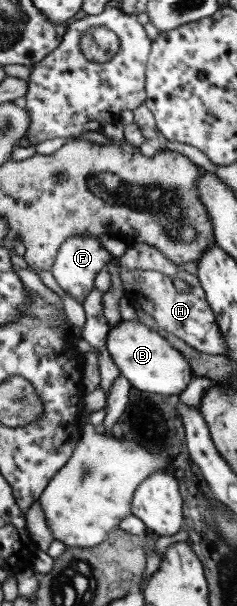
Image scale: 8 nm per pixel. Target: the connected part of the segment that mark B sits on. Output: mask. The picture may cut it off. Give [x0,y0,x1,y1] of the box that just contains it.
[106,320,194,396]

